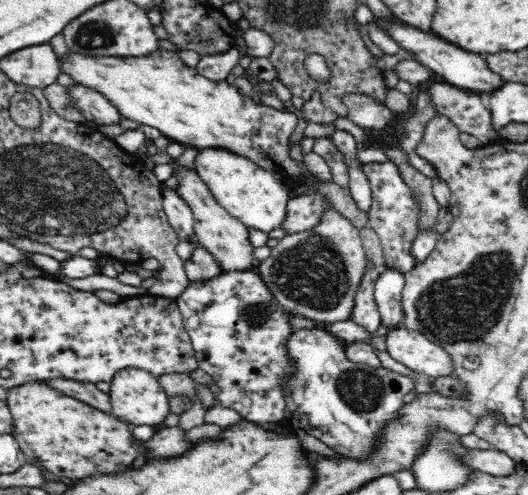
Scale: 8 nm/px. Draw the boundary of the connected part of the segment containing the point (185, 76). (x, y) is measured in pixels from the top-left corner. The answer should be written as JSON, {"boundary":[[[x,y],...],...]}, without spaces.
{"boundary":[[[158,47],[146,56],[102,56],[80,54],[78,52],[66,51],[59,57],[59,69],[62,74],[72,78],[72,82],[84,87],[91,88],[102,94],[120,115],[128,120],[133,120],[144,126],[156,128],[170,141],[177,141],[184,145],[182,154],[176,159],[180,165],[186,168],[194,169],[194,159],[197,155],[195,148],[192,146],[222,146],[234,152],[240,152],[248,156],[250,160],[256,160],[256,164],[269,171],[272,168],[279,168],[284,176],[299,176],[307,184],[307,180],[301,176],[302,173],[312,171],[318,180],[311,183],[332,182],[330,165],[314,150],[307,155],[302,156],[302,164],[292,161],[288,156],[288,138],[296,124],[298,117],[291,112],[291,105],[286,106],[285,101],[281,101],[277,96],[261,97],[265,106],[256,106],[251,98],[245,98],[238,93],[236,86],[224,82],[212,82],[205,76],[202,76],[197,69],[188,67],[180,59],[177,51],[161,49]]]}

